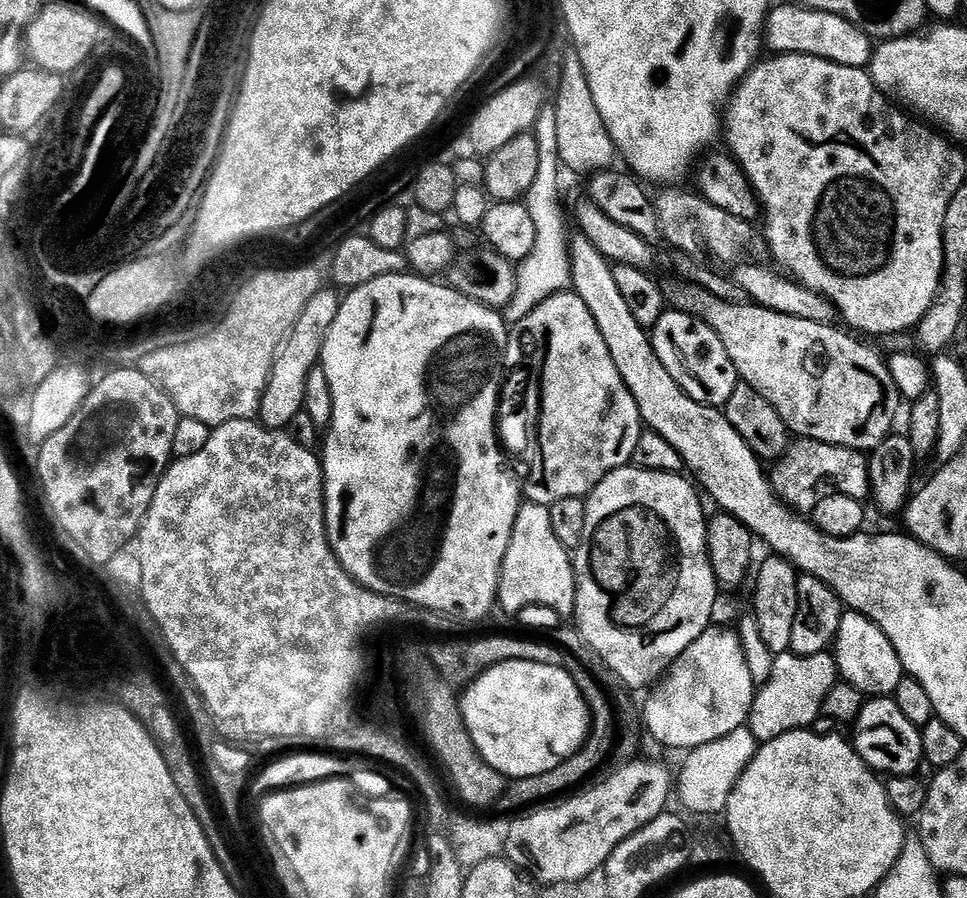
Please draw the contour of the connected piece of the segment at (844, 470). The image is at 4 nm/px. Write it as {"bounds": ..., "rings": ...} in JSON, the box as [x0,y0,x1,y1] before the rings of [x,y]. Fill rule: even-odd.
{"bounds":[772,438,872,514],"rings":[[[800,438],[772,469],[772,489],[785,504],[801,514],[811,514],[822,498],[834,494],[846,494],[861,502],[870,496],[872,483],[868,477],[868,456],[850,448]]]}

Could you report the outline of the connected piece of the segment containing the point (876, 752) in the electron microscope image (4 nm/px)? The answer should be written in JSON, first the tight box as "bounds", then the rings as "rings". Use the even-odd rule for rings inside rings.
{"bounds":[850,696,924,776],"rings":[[[886,696],[865,699],[854,725],[856,733],[850,736],[858,755],[872,767],[873,772],[890,776],[910,776],[922,768],[924,751],[920,729],[898,710],[895,699]]]}

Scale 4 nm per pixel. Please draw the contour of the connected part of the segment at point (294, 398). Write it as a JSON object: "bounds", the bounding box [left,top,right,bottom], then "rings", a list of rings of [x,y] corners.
{"bounds":[258,290,341,429],"rings":[[[322,290],[314,294],[310,302],[306,302],[306,310],[302,310],[298,322],[292,327],[288,339],[284,341],[284,347],[280,349],[260,403],[258,420],[266,428],[287,429],[292,419],[299,412],[305,411],[304,399],[308,396],[308,379],[312,376],[312,367],[320,364],[326,334],[330,326],[334,326],[334,318],[338,318],[341,297],[335,291],[332,292]]]}

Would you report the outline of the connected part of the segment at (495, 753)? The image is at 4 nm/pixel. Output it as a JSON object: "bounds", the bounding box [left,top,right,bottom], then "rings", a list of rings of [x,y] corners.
{"bounds":[459,660,588,781],"rings":[[[511,660],[485,669],[467,685],[459,697],[461,717],[480,757],[494,770],[513,781],[546,774],[566,758],[579,751],[588,736],[588,704],[582,698],[572,675],[558,666],[542,662]]]}

